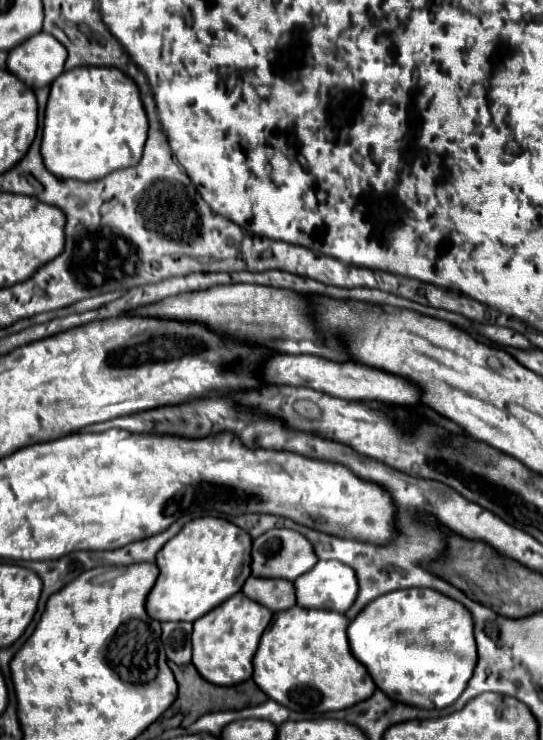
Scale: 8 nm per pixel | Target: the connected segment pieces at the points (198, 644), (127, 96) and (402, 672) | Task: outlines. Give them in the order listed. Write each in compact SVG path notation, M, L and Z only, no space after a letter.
M242 592L198 618L192 632L192 664L200 676L218 686L234 686L248 680L252 676L252 656L270 618L272 612L266 606L248 600Z
M80 66L80 68L62 72L52 82L46 112L44 112L44 132L42 132L40 154L42 154L44 166L56 178L94 182L114 170L136 166L142 158L146 132L148 132L148 118L140 102L140 92L136 84L116 68Z
M406 588L372 600L348 624L348 642L388 698L430 710L452 706L472 678L476 666L472 628L472 616L460 602L430 588Z

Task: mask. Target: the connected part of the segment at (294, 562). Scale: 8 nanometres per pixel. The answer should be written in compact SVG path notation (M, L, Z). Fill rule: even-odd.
M274 528L264 532L252 542L252 574L262 578L288 578L296 580L298 576L306 574L316 566L318 558L314 554L312 544L296 530L288 528Z

